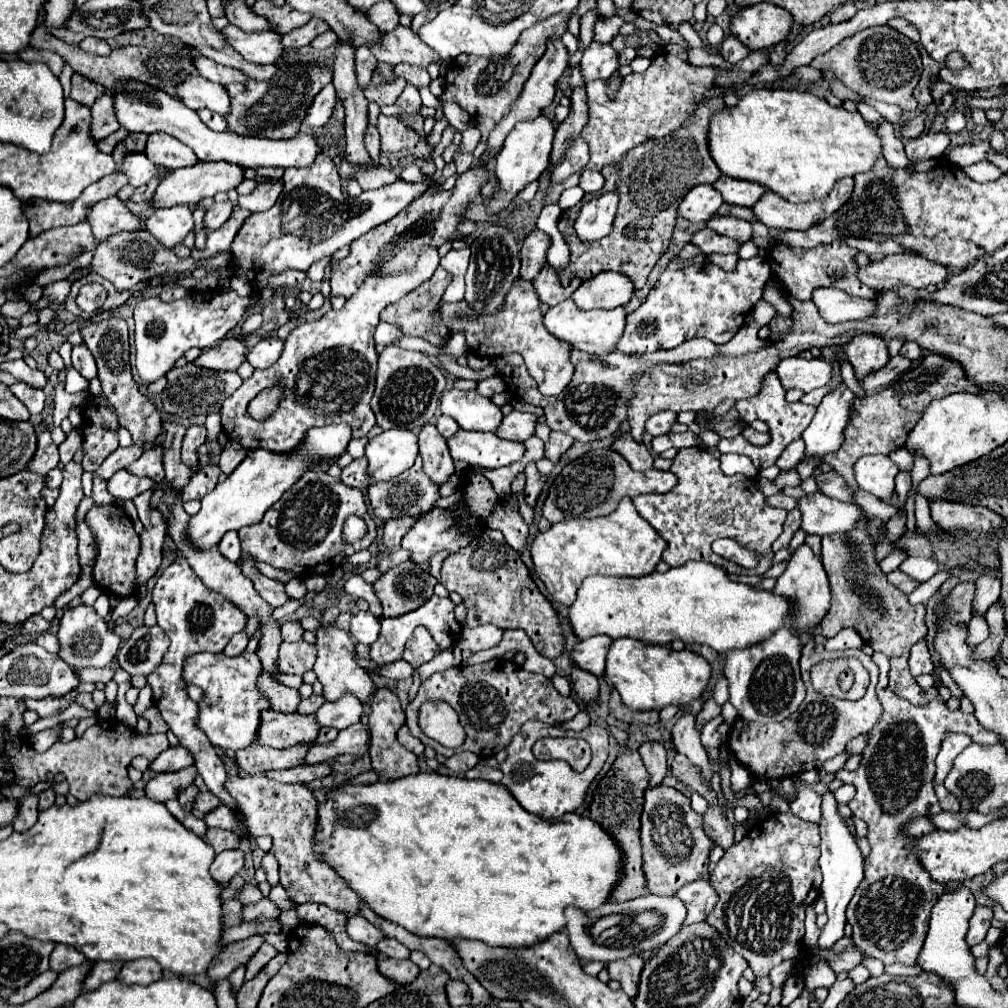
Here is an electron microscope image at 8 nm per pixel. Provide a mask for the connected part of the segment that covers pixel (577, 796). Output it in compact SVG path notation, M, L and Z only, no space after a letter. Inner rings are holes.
M529 721L521 727L521 733L517 733L517 737L513 737L513 741L507 747L507 761L499 765L499 769L503 771L503 779L501 785L505 785L511 795L529 811L535 813L543 819L559 819L563 813L575 811L585 797L585 791L589 787L589 783L595 779L595 775L601 771L605 759L607 759L607 747L609 747L609 731L597 725L589 725L587 729L575 733L575 731L561 731L557 727L549 727L541 721ZM543 737L581 737L591 745L593 751L593 759L587 765L585 771L573 771L567 763L555 763L555 761L537 761L531 753L531 747L535 741L543 739Z

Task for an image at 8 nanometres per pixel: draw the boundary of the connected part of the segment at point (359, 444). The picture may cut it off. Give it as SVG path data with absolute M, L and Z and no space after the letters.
M363 437L363 439L353 439L351 443L349 443L349 449L347 449L347 453L353 457L353 459L361 459L363 455L365 455L365 445L367 445L367 437Z

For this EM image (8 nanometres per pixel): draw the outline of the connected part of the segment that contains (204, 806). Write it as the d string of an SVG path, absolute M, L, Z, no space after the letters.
M201 793L201 797L197 797L197 809L205 815L217 809L219 805L221 805L221 799L217 799L213 793Z

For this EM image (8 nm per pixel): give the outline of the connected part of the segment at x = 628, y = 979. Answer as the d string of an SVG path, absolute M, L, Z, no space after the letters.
M633 955L629 961L613 961L607 965L611 979L621 983L621 989L635 999L637 997L637 987L639 987L639 975L643 969L643 959L639 955Z

